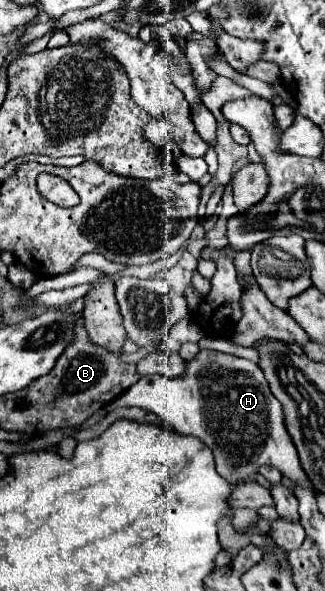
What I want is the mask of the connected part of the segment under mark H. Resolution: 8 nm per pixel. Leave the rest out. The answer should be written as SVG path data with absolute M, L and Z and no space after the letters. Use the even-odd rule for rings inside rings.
M199 351L199 355L187 363L187 375L183 375L179 379L167 379L167 377L159 377L159 375L141 377L135 385L131 385L123 395L119 395L105 409L113 411L117 407L141 407L141 409L153 411L159 417L163 417L165 421L169 421L173 431L177 431L179 435L199 437L213 451L217 473L233 485L253 479L253 475L259 471L261 465L273 465L273 467L281 469L281 473L287 475L289 479L293 479L301 485L309 485L309 479L301 469L297 449L285 429L281 405L269 391L263 371L253 361L239 359L235 355L227 355L227 353L219 353L219 351Z

